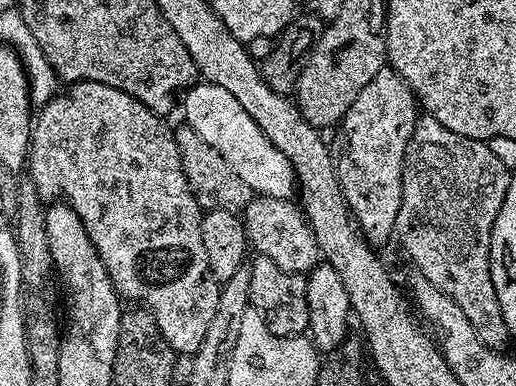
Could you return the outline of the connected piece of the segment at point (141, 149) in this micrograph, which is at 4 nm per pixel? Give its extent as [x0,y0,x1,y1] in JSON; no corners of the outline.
[26,80,221,358]

